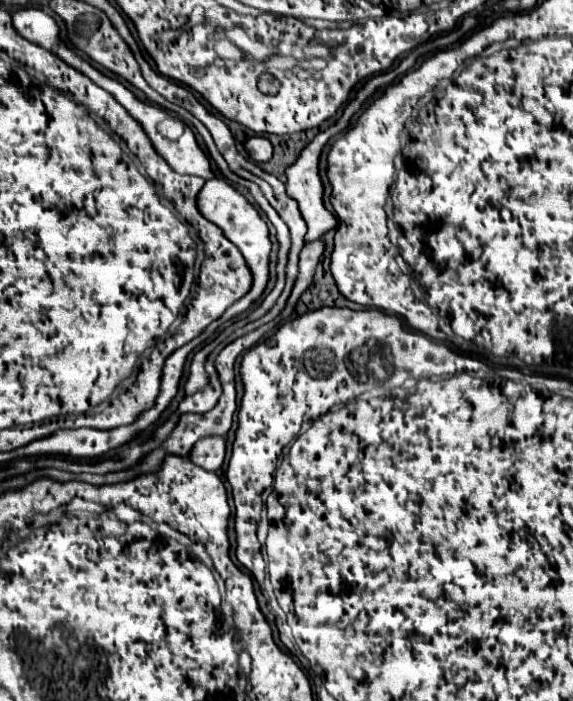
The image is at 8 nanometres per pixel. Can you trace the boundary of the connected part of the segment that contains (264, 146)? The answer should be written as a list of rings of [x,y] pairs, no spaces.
[[[251,137],[247,143],[245,143],[245,149],[249,153],[249,157],[255,161],[255,163],[263,163],[263,161],[269,161],[271,155],[273,155],[273,147],[267,139],[263,137]]]

